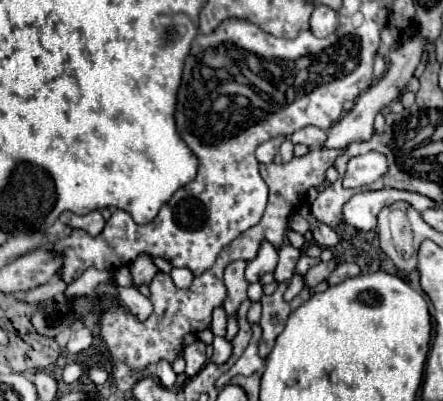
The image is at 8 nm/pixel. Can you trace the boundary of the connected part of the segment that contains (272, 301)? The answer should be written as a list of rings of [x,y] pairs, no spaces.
[[[281,283],[275,293],[271,295],[263,295],[261,305],[263,305],[263,317],[261,317],[261,327],[263,327],[263,339],[259,343],[259,355],[265,359],[271,353],[271,347],[275,345],[277,335],[283,331],[289,315],[301,307],[305,301],[309,301],[311,293],[305,287],[293,301],[285,301],[283,293],[287,289],[287,283]]]

